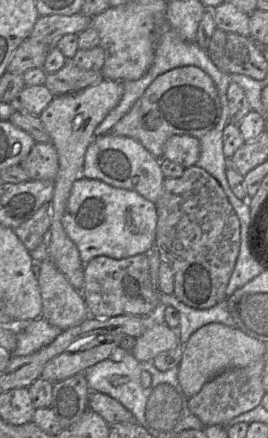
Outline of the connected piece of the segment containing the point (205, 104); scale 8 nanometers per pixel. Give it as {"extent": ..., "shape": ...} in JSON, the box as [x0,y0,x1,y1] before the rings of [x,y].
{"extent":[109,66,221,160],"shape":[[[197,66],[178,67],[158,76],[109,133],[135,139],[162,160],[164,145],[171,136],[189,135],[200,139],[215,128],[221,111],[212,78]]]}

